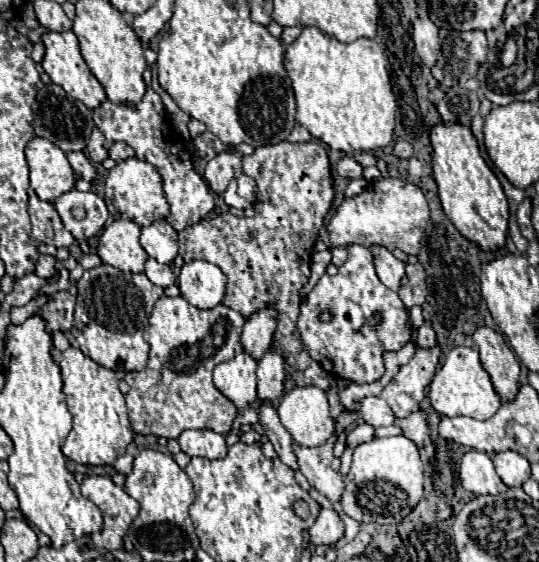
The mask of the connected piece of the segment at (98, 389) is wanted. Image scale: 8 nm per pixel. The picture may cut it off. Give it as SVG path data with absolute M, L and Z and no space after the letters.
M68 348L62 352L60 360L62 378L64 378L64 394L68 410L74 418L74 426L62 446L66 458L78 464L104 466L114 464L118 456L126 452L126 446L134 440L134 430L128 422L126 400L118 390L118 378L112 370L96 364L90 356L82 354L78 348Z

